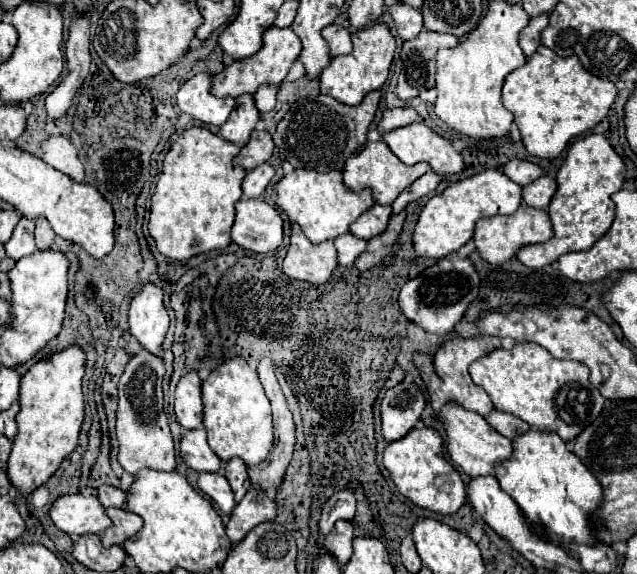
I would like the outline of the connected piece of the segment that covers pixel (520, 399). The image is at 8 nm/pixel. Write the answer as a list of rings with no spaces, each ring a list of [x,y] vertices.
[[[515,343],[513,349],[495,349],[493,353],[489,353],[489,357],[477,359],[471,365],[469,373],[471,373],[473,381],[489,393],[495,409],[511,413],[511,415],[527,421],[531,427],[555,431],[563,441],[573,441],[603,411],[605,399],[591,385],[589,369],[583,363],[577,363],[577,361],[555,359],[545,347],[541,347],[537,343]]]

